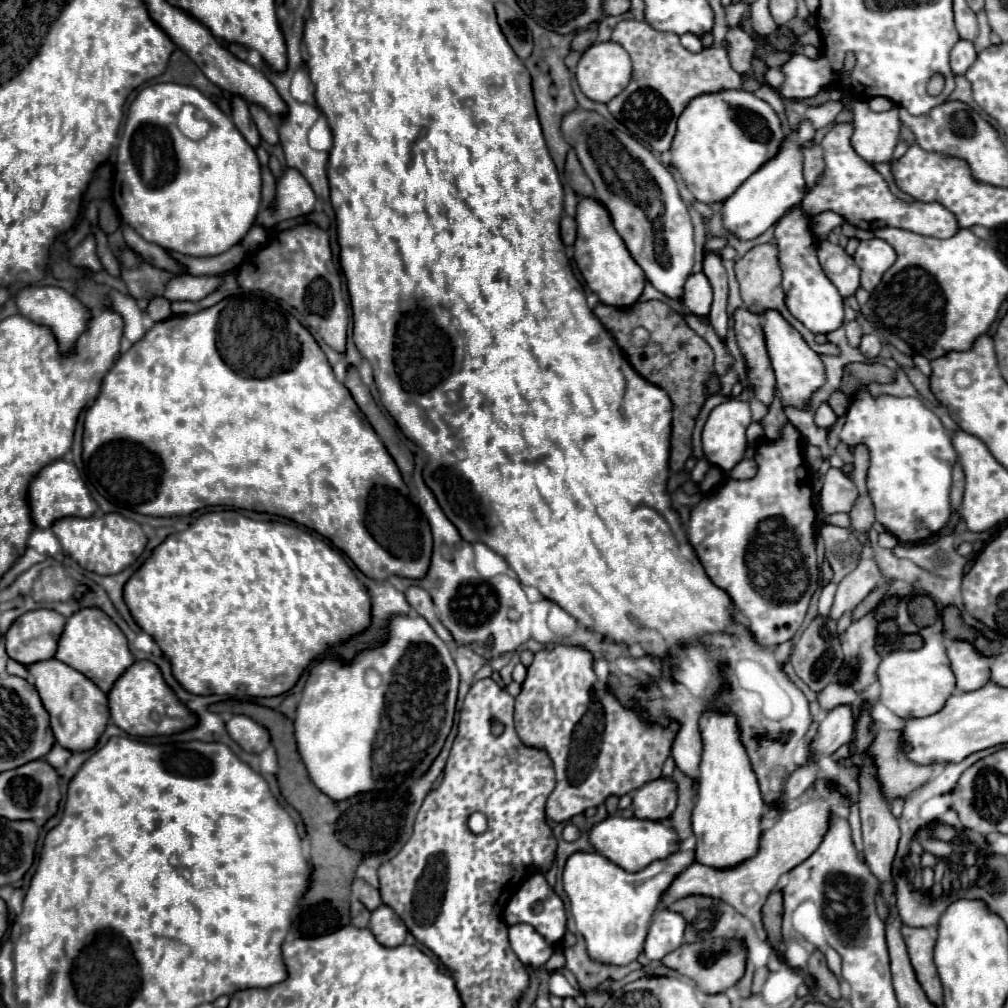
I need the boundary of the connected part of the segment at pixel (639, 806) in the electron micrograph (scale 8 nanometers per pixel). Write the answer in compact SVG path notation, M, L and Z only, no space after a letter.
M671 778L647 782L633 794L633 812L637 818L667 820L677 806L677 784Z

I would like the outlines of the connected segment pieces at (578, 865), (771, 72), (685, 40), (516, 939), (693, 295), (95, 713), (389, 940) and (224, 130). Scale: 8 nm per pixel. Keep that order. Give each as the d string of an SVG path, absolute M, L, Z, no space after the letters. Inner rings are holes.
M677 850L639 872L627 872L597 852L573 854L565 864L563 886L571 902L573 918L577 920L577 930L585 938L589 958L613 966L627 966L637 960L643 952L643 942L663 892L671 886L673 878L693 862L695 852Z
M767 68L767 72L765 72L765 80L767 80L767 84L771 86L771 88L779 88L781 86L781 82L783 82L783 72L779 70L779 68Z
M683 34L683 36L681 36L681 44L683 44L689 52L701 52L701 50L703 50L701 40L699 40L695 34Z
M529 924L509 926L509 942L519 960L533 968L543 966L553 954L553 948Z
M703 272L691 274L687 278L681 302L687 308L687 312L691 312L695 316L709 314L709 304L713 302L713 292L709 292L709 280L705 278Z
M49 658L49 660L41 660L35 662L27 668L31 672L31 676L35 678L35 688L41 696L41 702L45 706L45 710L49 712L51 718L51 730L55 740L71 750L71 752L83 752L89 750L97 744L99 736L103 734L107 720L109 720L109 706L107 706L107 698L105 692L101 692L89 678L85 678L81 672L73 670L71 666L67 666L65 662L57 660L57 658ZM73 686L81 686L83 690L83 698L75 700L71 696L71 688Z
M381 904L377 910L371 912L369 928L375 934L377 942L387 946L387 948L399 946L405 940L405 934L407 934L403 920L387 904Z
M173 82L151 84L143 88L129 106L127 122L117 148L113 202L121 214L121 220L129 224L133 230L137 230L137 234L141 234L147 242L195 258L219 256L229 248L233 248L235 244L239 244L255 224L255 218L261 210L261 166L255 150L247 144L247 140L235 128L235 124L229 122L229 118L197 88L173 84ZM183 104L193 104L197 108L197 114L209 120L211 130L205 138L193 142L179 132L177 114ZM153 128L165 128L171 134L175 166L161 166L161 162L155 162L153 140L151 140Z

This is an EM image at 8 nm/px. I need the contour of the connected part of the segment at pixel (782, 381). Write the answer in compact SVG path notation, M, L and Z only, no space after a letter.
M765 310L759 316L761 316L761 326L763 326L763 334L765 334L769 360L771 360L771 366L775 370L775 378L777 378L777 390L779 390L781 406L783 408L787 408L787 406L805 408L811 394L819 386L825 384L823 362L821 362L819 354L815 354L807 346L807 342L801 338L801 334L781 314L777 314L775 310Z

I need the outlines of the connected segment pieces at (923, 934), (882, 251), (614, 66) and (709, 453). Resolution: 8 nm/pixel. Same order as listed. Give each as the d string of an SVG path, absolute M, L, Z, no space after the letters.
M903 926L901 934L905 938L909 958L915 968L919 984L923 986L927 998L935 1006L941 1006L943 1004L943 990L941 990L941 980L937 976L937 968L933 964L933 946L935 946L933 930Z
M881 238L861 240L853 260L861 268L861 288L871 292L881 282L887 268L895 262L895 250Z
M615 42L593 44L583 52L575 76L581 92L589 100L607 104L629 84L631 58Z
M727 400L715 406L701 434L705 458L723 472L729 472L745 456L745 430L749 424L751 410L747 402Z

